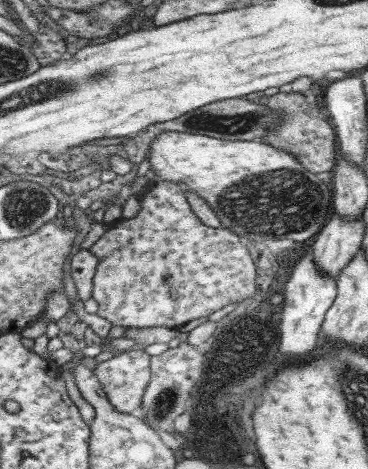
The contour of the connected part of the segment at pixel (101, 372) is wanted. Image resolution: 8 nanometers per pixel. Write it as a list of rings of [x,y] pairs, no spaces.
[[[141,348],[115,352],[110,359],[95,363],[93,374],[98,380],[108,404],[114,411],[128,413],[138,408],[141,397],[150,379],[149,355]]]

